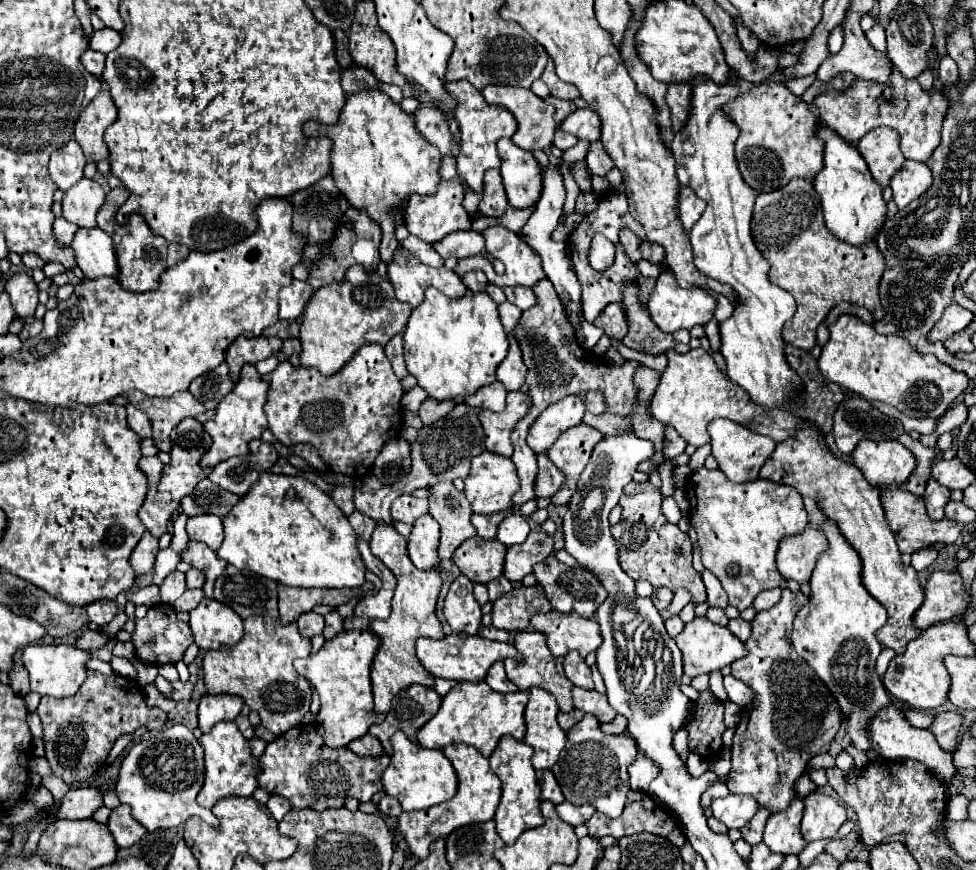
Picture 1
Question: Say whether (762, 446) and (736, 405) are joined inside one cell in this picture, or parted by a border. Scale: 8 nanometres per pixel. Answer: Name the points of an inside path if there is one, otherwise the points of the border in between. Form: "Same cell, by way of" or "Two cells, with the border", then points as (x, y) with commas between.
Two cells, with the border (709, 443), (708, 424), (718, 418), (730, 419), (750, 429), (753, 433), (767, 435), (767, 437), (777, 442)

